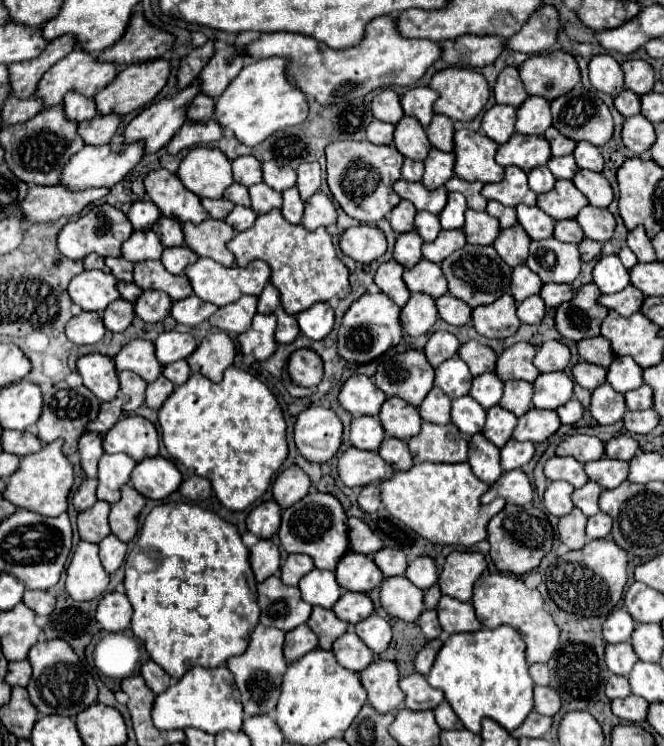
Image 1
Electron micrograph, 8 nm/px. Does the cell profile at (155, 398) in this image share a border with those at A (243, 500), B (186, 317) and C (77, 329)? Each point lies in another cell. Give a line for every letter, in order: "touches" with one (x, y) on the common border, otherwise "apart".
A: touches (166, 399)
B: apart
C: apart

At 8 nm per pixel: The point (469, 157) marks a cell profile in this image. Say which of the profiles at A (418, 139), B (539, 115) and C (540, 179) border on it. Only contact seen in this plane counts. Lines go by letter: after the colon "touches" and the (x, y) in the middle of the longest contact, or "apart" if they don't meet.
A: apart
B: apart
C: apart

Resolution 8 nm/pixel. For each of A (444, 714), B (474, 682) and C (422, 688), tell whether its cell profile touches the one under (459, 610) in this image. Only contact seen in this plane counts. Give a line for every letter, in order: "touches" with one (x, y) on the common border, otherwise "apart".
A: apart
B: touches (464, 632)
C: apart

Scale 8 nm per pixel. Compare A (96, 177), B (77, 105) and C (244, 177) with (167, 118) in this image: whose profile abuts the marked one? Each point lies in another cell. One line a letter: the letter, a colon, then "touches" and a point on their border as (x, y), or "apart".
A: touches (133, 143)
B: apart
C: apart

